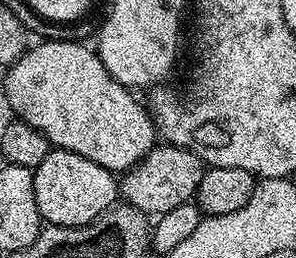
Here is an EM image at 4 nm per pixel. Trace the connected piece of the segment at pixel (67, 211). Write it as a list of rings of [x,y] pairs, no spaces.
[[[50,148],[47,159],[33,170],[35,203],[42,222],[63,227],[79,227],[91,223],[113,208],[119,197],[119,181],[109,170],[83,159],[66,149]]]

